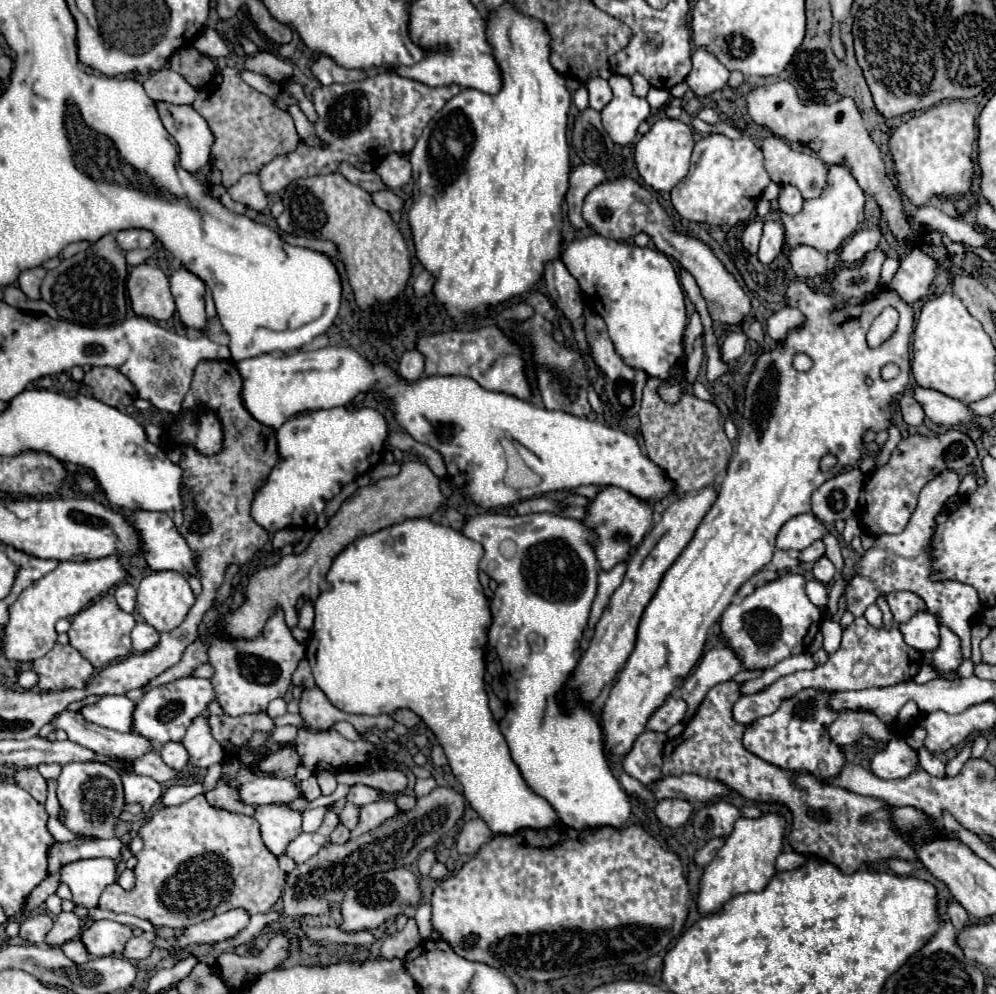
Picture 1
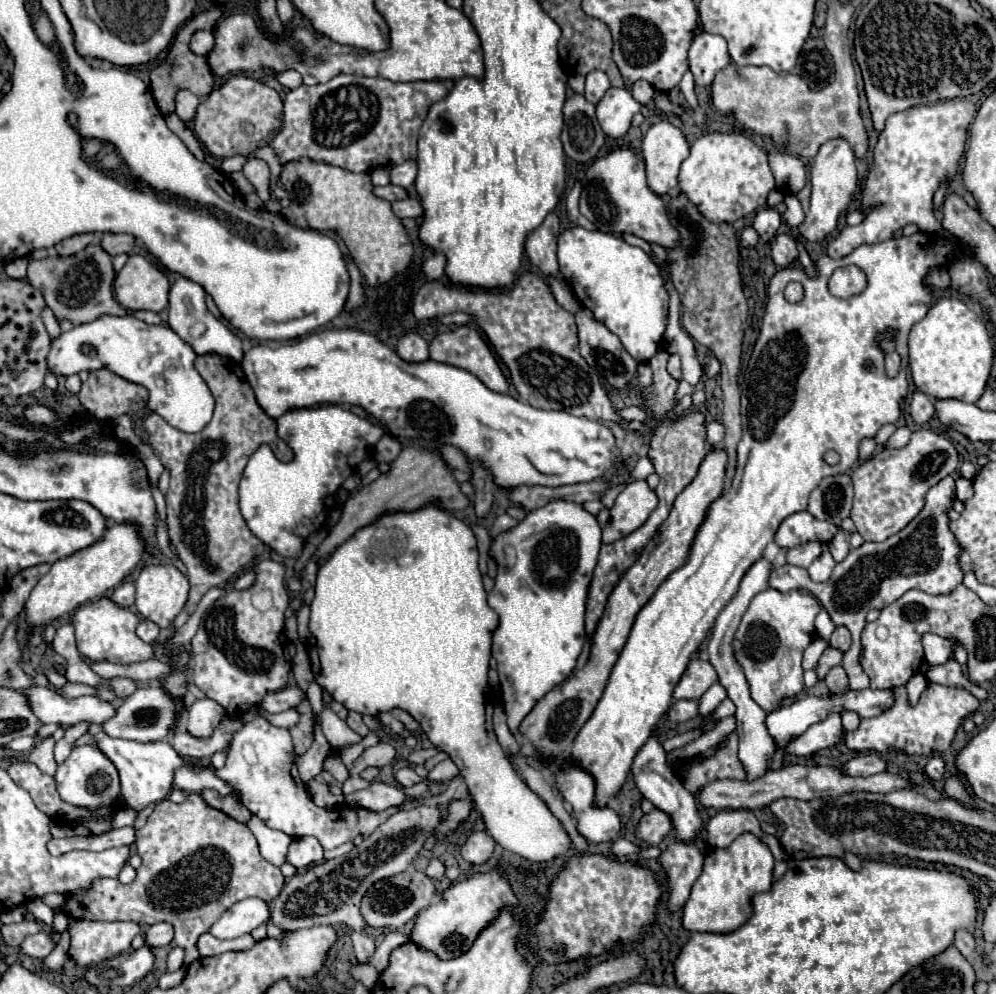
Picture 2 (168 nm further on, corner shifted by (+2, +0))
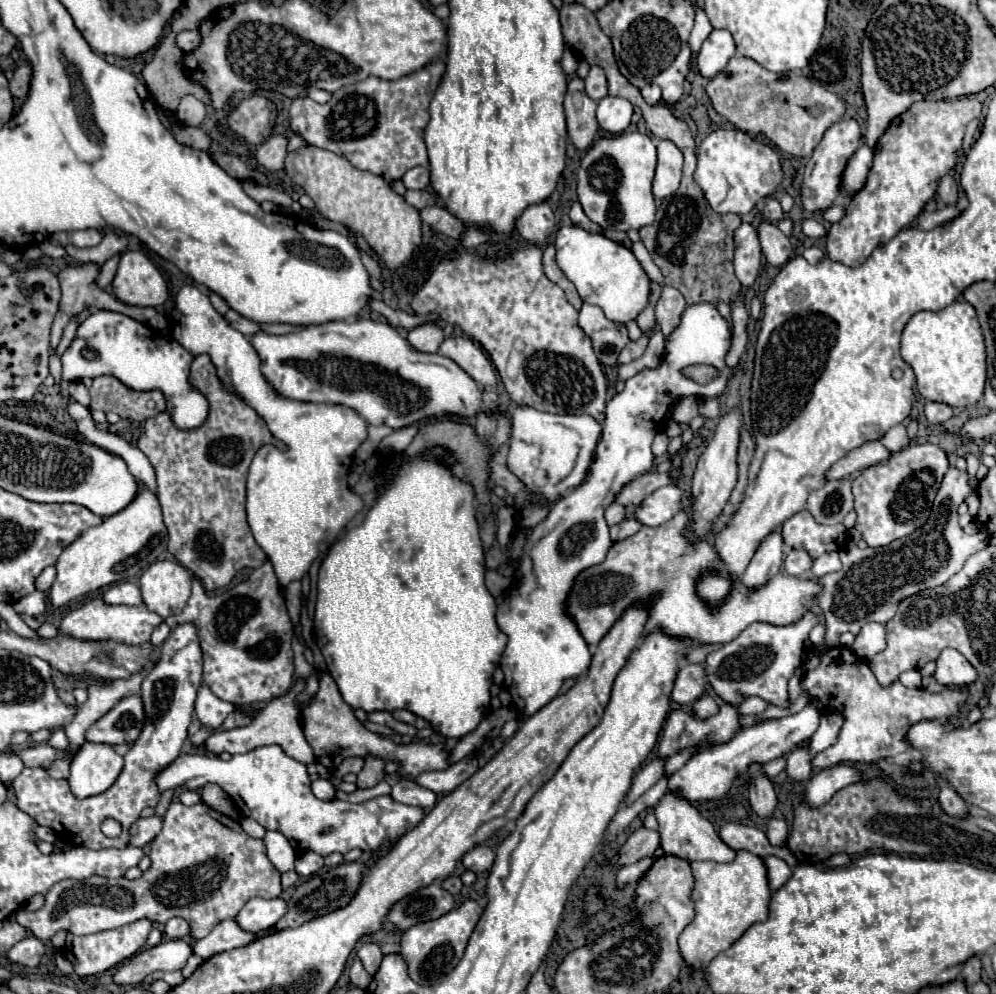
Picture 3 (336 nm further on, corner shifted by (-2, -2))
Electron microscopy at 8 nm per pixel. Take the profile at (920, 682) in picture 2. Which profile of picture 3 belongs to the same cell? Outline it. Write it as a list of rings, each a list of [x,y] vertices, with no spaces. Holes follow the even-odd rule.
[[[907,670],[899,676],[899,682],[907,688],[921,688],[921,674],[917,670]]]

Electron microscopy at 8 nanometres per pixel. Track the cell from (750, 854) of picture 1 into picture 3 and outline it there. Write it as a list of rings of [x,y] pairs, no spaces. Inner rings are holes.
[[[745,850],[737,852],[731,864],[719,862],[691,862],[691,872],[695,878],[693,902],[695,920],[679,936],[679,952],[691,970],[705,968],[719,952],[727,950],[741,934],[755,922],[763,922],[769,916],[771,890],[767,882],[767,870],[759,856]]]

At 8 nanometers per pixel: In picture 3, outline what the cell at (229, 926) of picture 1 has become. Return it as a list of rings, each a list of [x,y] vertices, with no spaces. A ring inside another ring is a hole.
[[[251,898],[241,912],[237,914],[237,922],[247,932],[259,932],[273,928],[279,918],[287,914],[287,902],[283,898]]]

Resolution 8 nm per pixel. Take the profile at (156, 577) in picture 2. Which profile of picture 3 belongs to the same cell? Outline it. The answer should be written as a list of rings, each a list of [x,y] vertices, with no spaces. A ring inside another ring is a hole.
[[[159,560],[139,578],[143,602],[161,618],[179,614],[191,596],[191,572],[179,562]]]

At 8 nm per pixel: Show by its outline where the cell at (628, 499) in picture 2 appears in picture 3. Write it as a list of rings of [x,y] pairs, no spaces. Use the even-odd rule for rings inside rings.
[[[663,486],[655,490],[635,512],[635,518],[645,526],[661,526],[683,510],[683,490],[679,486]]]

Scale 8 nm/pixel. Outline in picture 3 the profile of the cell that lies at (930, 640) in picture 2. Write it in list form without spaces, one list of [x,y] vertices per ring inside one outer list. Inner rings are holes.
[[[943,650],[937,658],[935,680],[939,684],[967,688],[975,680],[979,680],[979,672],[971,666],[971,662],[957,650]]]

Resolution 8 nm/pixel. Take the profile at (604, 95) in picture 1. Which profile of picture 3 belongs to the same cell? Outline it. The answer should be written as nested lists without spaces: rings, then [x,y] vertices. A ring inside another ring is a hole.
[[[591,66],[587,78],[585,78],[585,92],[593,100],[601,100],[607,96],[607,78],[601,70],[601,66]]]

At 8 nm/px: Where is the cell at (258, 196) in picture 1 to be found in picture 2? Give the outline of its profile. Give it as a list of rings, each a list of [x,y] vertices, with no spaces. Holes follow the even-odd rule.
[[[251,158],[243,166],[243,174],[251,182],[255,194],[263,202],[267,202],[269,200],[269,166],[259,158]]]

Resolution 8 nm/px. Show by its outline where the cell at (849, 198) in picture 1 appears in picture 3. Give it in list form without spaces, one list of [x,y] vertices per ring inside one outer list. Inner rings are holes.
[[[843,118],[839,122],[835,122],[821,138],[819,146],[815,148],[811,160],[809,160],[809,170],[805,170],[803,174],[803,184],[801,184],[801,198],[803,198],[803,206],[809,212],[821,212],[827,210],[833,200],[841,194],[841,172],[845,168],[845,162],[853,156],[853,152],[859,148],[859,124],[855,118]]]

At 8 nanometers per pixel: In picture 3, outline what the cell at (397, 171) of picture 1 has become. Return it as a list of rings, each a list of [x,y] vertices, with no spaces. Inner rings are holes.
[[[421,166],[409,170],[409,172],[403,176],[403,184],[405,184],[405,188],[409,188],[409,190],[425,190],[425,188],[429,188],[429,184],[431,184],[431,180],[429,180],[429,170],[427,170],[427,168],[421,168]]]

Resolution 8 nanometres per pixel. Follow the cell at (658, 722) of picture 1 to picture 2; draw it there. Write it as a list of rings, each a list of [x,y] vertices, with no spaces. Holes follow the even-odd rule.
[[[677,700],[667,712],[669,722],[687,722],[697,716],[697,700]]]

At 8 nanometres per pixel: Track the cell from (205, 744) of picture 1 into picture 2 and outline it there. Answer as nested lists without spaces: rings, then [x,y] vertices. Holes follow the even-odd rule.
[[[209,698],[193,700],[187,710],[187,732],[195,738],[211,738],[223,716],[225,710],[217,702]]]

